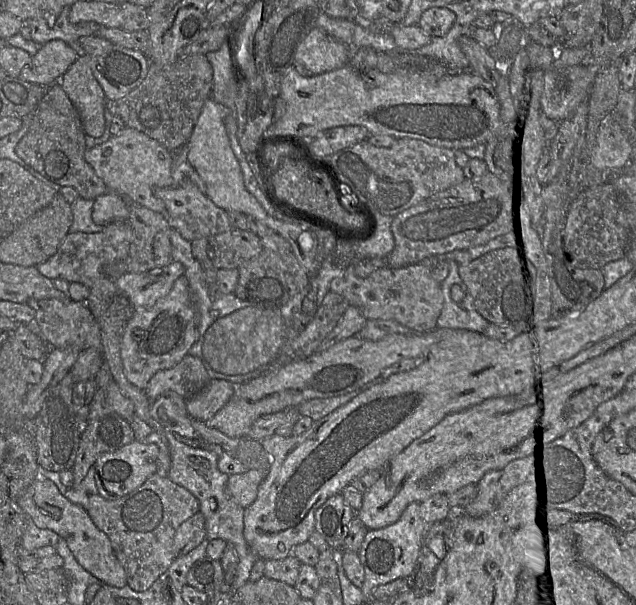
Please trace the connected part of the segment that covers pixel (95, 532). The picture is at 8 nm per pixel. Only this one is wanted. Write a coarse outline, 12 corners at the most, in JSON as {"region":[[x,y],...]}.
{"region":[[49,479],[34,480],[18,505],[63,538],[101,584],[126,573],[108,536]]}

